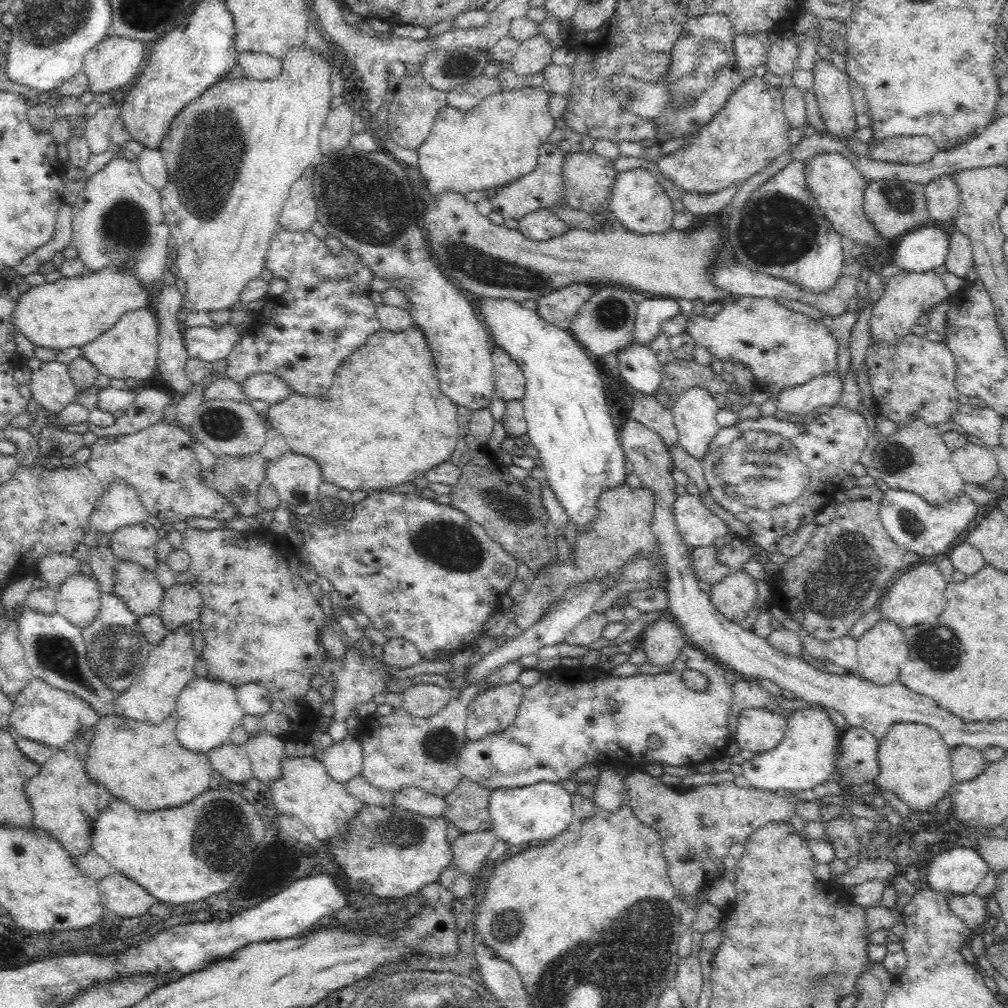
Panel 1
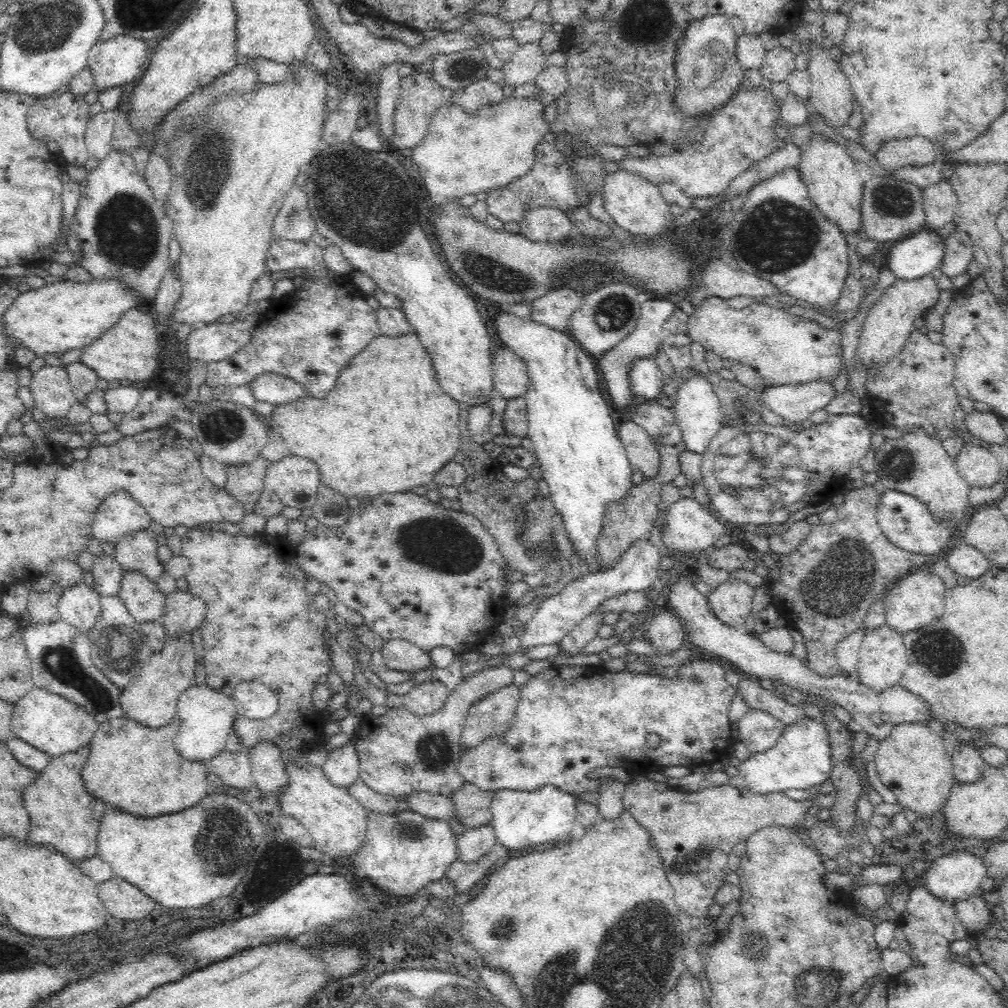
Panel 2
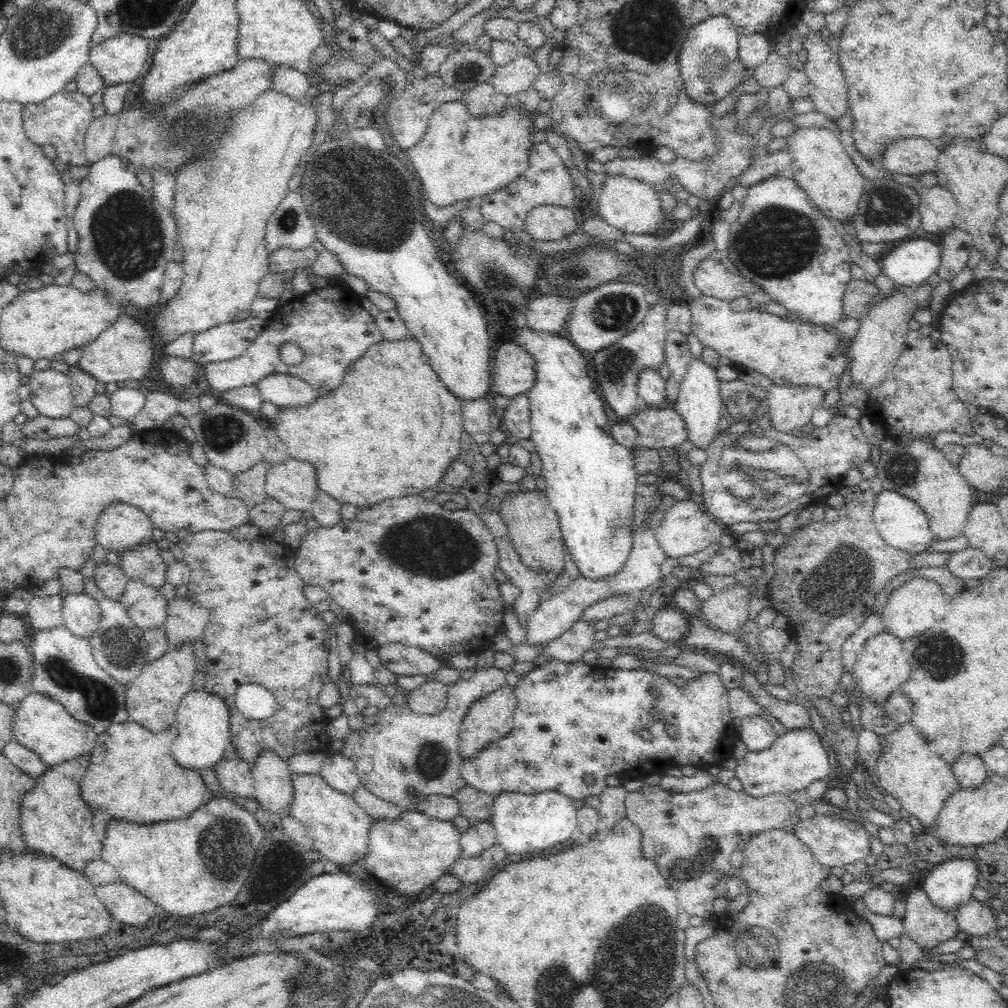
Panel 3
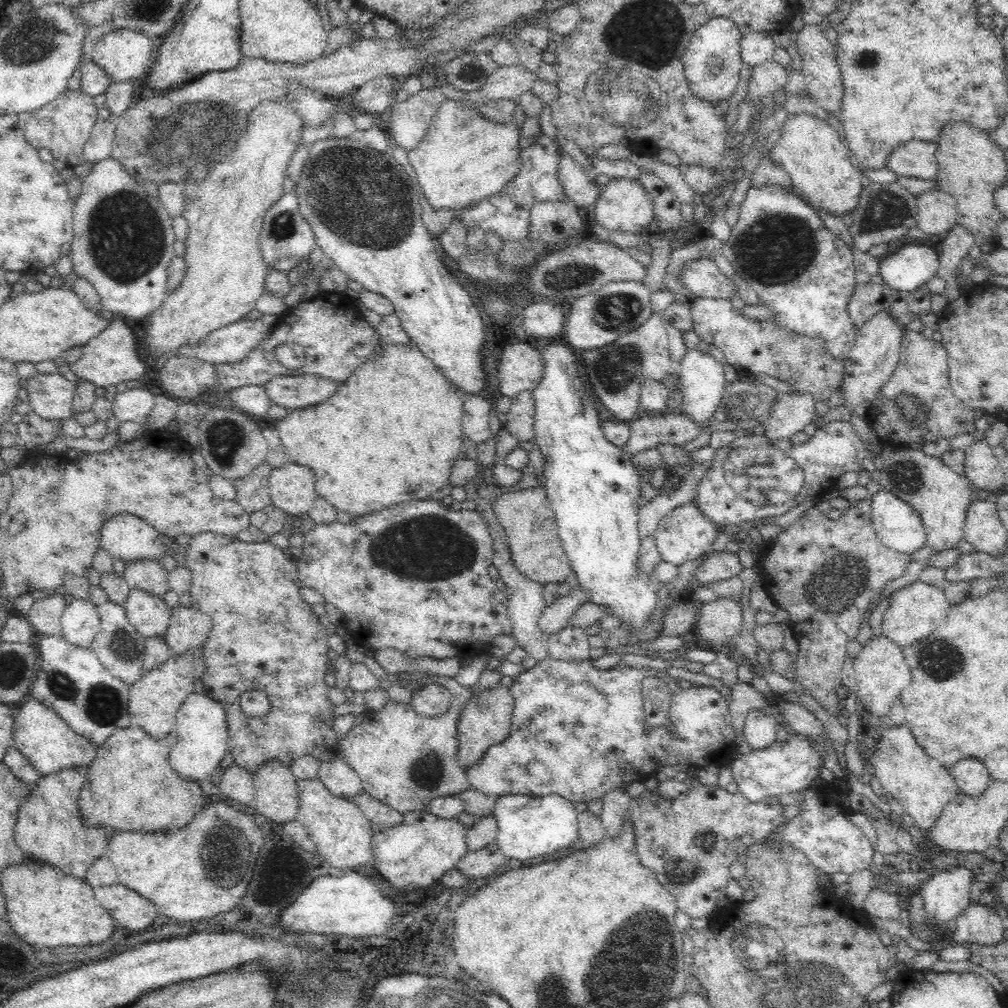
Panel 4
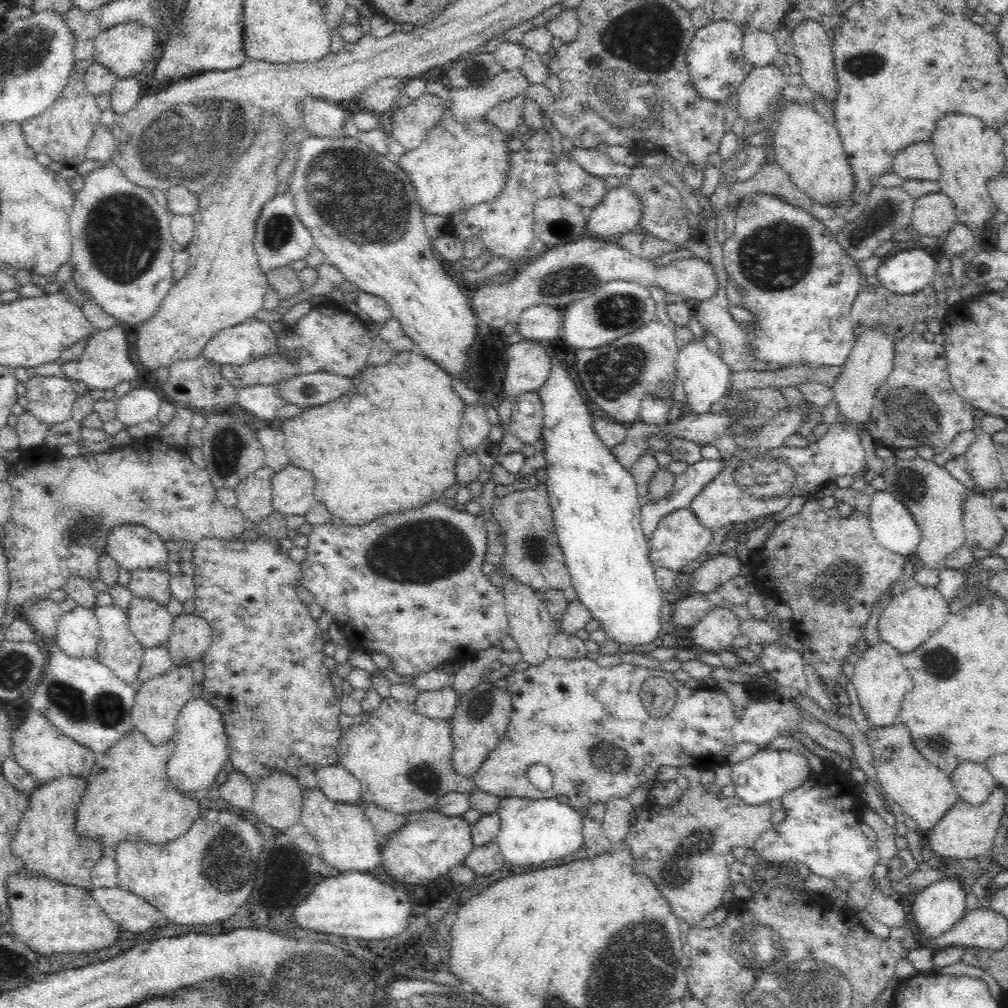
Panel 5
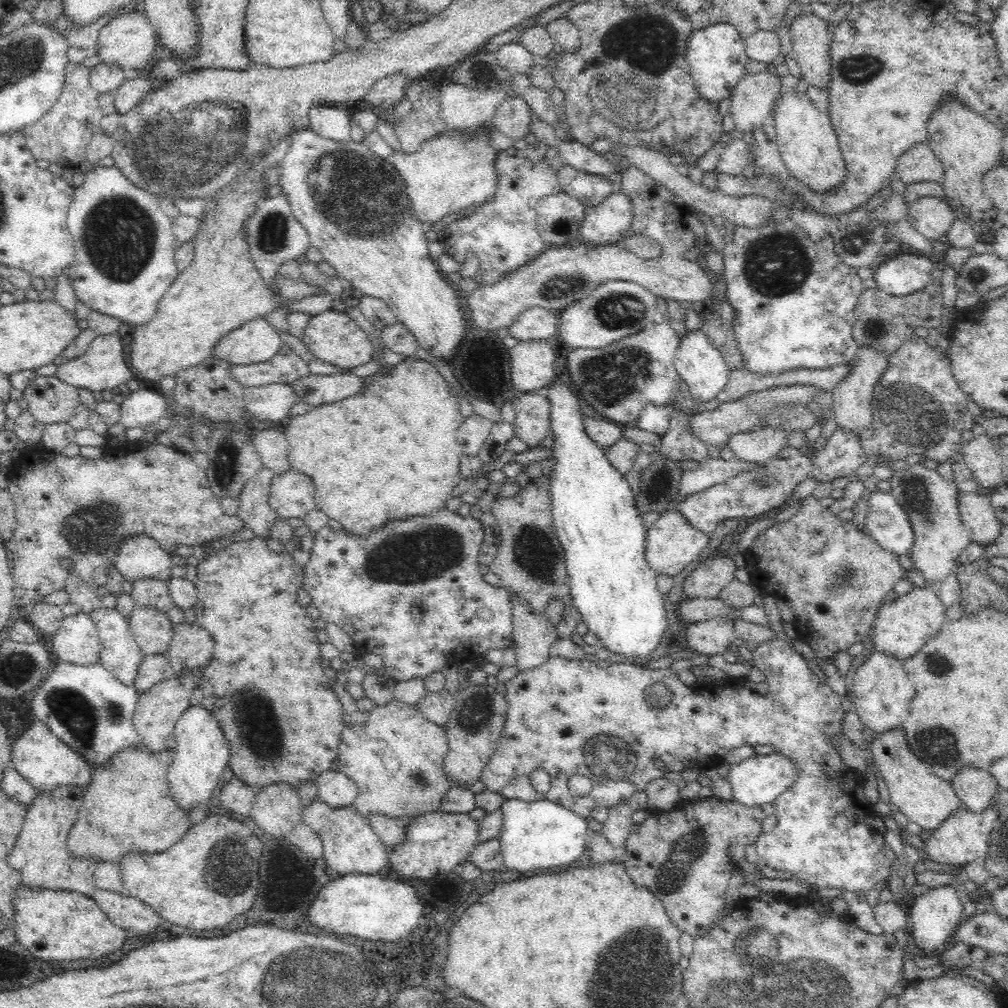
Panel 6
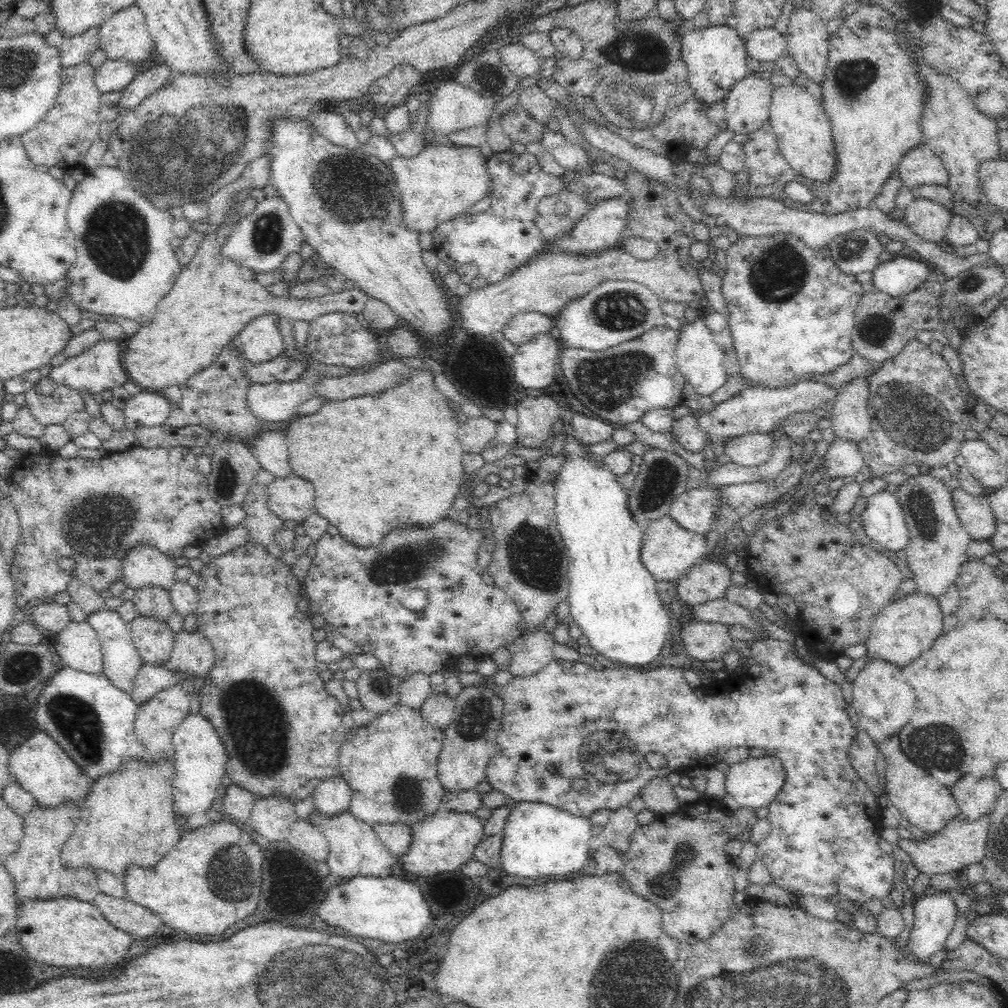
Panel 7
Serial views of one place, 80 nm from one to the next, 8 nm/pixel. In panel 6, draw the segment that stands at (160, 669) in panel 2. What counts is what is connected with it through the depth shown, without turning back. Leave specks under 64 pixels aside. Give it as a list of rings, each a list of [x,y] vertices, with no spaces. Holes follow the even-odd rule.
[[[190,670],[182,671],[180,676],[175,676],[162,682],[156,682],[148,692],[138,696],[133,725],[142,744],[151,752],[162,752],[162,750],[173,750],[176,746],[173,737],[175,722],[178,722],[184,710],[190,707],[190,695],[194,692],[194,675]]]

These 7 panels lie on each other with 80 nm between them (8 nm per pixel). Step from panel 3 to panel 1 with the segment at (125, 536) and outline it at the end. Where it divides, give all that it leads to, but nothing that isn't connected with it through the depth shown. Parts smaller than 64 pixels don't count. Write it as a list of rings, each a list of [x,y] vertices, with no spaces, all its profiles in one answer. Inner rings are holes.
[[[125,480],[110,482],[102,496],[98,498],[92,514],[89,528],[98,535],[113,534],[128,524],[149,522],[150,514],[140,502],[135,488]]]

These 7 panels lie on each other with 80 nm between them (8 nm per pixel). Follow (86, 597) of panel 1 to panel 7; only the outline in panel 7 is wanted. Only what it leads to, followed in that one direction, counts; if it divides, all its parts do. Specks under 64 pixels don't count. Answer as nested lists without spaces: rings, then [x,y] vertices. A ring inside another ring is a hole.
[[[84,620],[70,621],[56,636],[54,660],[64,660],[66,666],[90,674],[103,672],[103,654],[96,631]]]

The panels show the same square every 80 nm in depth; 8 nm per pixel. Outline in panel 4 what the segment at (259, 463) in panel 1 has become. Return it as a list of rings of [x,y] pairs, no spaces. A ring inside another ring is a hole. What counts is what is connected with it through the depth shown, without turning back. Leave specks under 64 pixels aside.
[[[264,462],[254,468],[252,472],[242,478],[233,481],[235,488],[235,500],[250,515],[256,510],[262,510],[270,506],[271,494],[268,490],[268,476],[273,469]]]

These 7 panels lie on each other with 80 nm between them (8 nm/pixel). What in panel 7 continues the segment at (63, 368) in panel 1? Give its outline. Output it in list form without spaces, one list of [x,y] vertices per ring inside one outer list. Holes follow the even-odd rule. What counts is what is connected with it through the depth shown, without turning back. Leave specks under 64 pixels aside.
[[[42,377],[25,393],[25,401],[34,418],[44,426],[62,424],[74,412],[85,410],[83,392]]]

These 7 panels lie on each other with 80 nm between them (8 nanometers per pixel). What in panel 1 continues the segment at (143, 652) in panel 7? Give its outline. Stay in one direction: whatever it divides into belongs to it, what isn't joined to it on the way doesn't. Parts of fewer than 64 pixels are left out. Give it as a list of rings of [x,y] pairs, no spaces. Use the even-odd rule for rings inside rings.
[[[118,561],[114,566],[113,593],[138,617],[160,609],[165,590],[154,572],[136,562]]]

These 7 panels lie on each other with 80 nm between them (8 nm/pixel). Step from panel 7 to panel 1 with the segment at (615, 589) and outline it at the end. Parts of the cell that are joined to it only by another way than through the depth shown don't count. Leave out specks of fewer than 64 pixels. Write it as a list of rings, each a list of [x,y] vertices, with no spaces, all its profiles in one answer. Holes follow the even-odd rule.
[[[477,297],[478,310],[490,328],[491,341],[510,354],[510,357],[522,367],[526,377],[525,392],[521,398],[527,434],[531,444],[536,447],[540,457],[540,467],[548,479],[558,502],[566,510],[570,522],[576,524],[577,533],[593,524],[598,514],[598,498],[602,492],[624,484],[626,468],[624,467],[625,452],[612,423],[609,405],[604,395],[604,382],[598,370],[599,365],[574,336],[566,329],[560,329],[546,321],[542,321],[536,310],[526,309],[511,298]]]

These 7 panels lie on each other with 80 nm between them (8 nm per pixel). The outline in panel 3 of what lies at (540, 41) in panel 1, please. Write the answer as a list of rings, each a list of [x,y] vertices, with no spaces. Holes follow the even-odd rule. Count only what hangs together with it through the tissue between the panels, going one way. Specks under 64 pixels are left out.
[[[518,55],[510,64],[495,68],[490,84],[495,92],[507,97],[531,88],[539,75],[540,69],[534,58]]]

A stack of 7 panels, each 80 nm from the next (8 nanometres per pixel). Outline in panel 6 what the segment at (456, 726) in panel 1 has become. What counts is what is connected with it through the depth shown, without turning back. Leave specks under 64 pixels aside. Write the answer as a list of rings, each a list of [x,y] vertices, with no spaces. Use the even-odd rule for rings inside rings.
[[[396,699],[384,706],[374,707],[364,724],[348,724],[339,741],[338,757],[341,770],[357,784],[359,790],[351,806],[366,818],[370,814],[383,814],[388,818],[408,817],[411,819],[424,813],[440,810],[441,800],[447,790],[454,786],[466,787],[475,793],[484,792],[487,789],[486,785],[480,781],[464,785],[457,784],[448,778],[443,769],[444,757],[448,752],[445,727],[421,718],[416,707],[410,707]]]

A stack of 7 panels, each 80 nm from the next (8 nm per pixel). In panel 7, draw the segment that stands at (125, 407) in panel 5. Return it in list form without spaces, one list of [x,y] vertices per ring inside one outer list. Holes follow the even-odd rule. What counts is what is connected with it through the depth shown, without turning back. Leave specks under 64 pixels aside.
[[[141,390],[132,395],[123,408],[125,427],[132,431],[140,426],[164,425],[173,407],[163,393]]]

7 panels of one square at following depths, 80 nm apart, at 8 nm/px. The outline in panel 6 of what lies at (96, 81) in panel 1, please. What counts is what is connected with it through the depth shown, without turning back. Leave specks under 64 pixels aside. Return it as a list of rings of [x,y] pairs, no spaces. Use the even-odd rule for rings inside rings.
[[[140,11],[116,15],[102,30],[97,43],[97,55],[111,66],[118,66],[123,71],[142,69],[152,58],[157,39],[153,26],[145,14]]]

